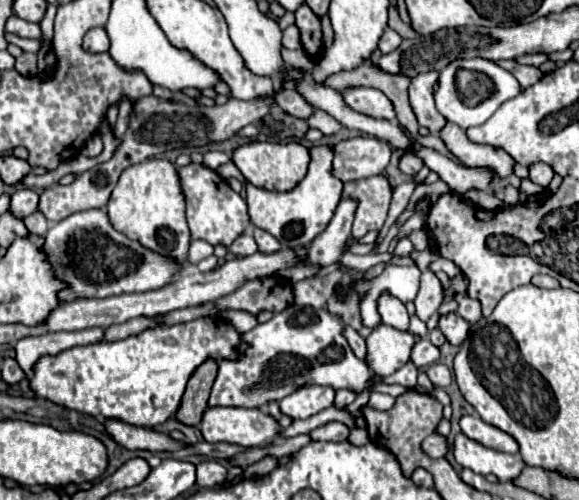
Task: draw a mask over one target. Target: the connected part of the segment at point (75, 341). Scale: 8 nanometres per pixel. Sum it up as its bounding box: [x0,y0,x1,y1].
[16,328,104,374]

